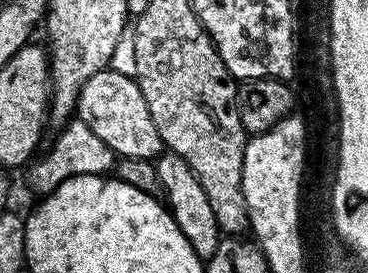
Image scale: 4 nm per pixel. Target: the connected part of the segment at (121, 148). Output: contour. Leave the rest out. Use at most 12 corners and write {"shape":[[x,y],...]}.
{"shape":[[134,78],[85,80],[77,118],[119,158],[165,147]]}

